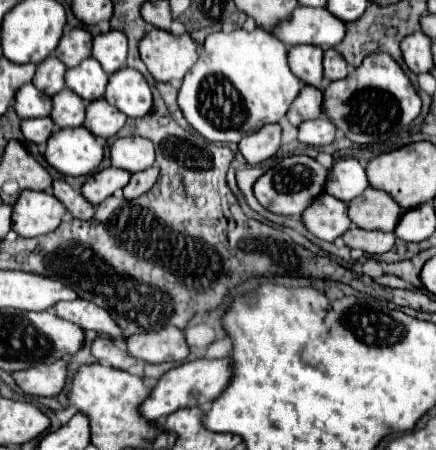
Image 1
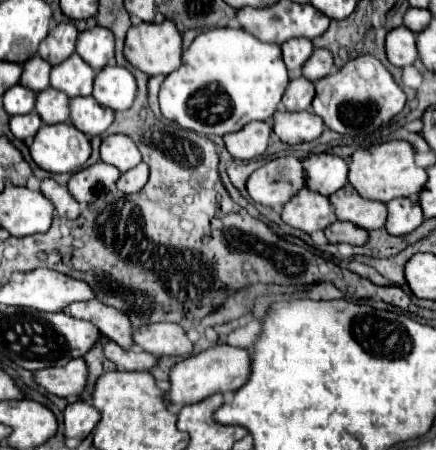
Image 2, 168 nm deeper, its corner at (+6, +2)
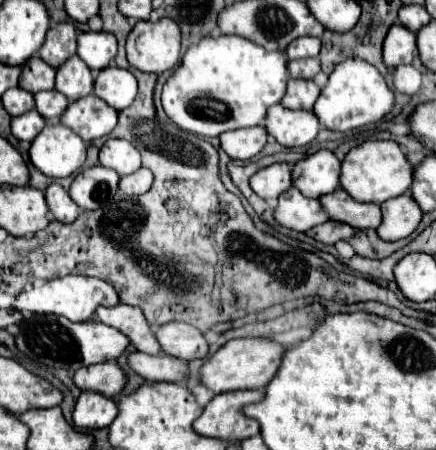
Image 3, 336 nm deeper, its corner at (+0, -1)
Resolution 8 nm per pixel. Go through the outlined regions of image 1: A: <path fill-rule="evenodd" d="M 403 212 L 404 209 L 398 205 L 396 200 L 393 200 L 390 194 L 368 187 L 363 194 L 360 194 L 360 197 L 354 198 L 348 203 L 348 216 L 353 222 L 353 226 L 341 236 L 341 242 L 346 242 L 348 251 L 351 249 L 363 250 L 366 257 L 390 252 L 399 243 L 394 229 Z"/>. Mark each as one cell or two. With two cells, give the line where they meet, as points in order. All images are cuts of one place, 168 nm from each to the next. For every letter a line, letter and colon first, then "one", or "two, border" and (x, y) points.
A: two, border (353, 225), (362, 229), (393, 232)

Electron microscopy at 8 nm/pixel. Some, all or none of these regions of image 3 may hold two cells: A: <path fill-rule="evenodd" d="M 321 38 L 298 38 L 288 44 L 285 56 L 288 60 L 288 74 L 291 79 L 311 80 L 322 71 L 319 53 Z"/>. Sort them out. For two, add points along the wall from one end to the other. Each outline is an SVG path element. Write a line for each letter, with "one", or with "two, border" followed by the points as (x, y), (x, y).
A: two, border (318, 56), (303, 58), (288, 60)

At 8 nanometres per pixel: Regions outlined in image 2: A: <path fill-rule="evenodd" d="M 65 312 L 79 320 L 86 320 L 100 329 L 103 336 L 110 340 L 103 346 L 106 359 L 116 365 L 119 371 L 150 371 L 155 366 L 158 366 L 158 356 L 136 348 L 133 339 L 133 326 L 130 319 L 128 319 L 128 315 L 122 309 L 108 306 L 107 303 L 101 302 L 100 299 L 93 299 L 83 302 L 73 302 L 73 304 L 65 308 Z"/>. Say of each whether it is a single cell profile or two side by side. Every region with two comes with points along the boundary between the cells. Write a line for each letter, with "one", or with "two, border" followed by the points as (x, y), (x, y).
A: two, border (110, 341), (115, 341), (124, 348), (135, 348)

